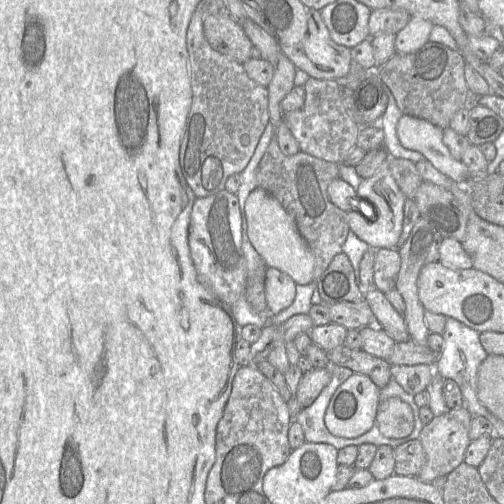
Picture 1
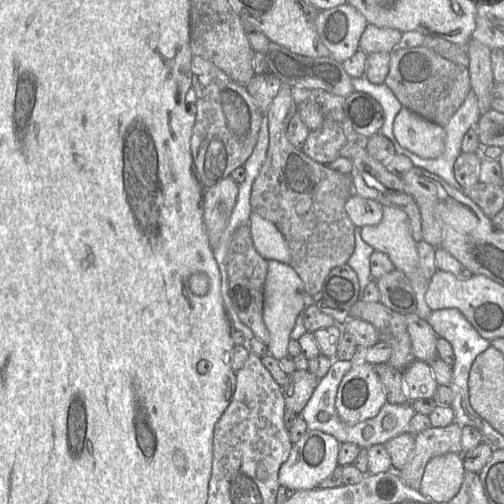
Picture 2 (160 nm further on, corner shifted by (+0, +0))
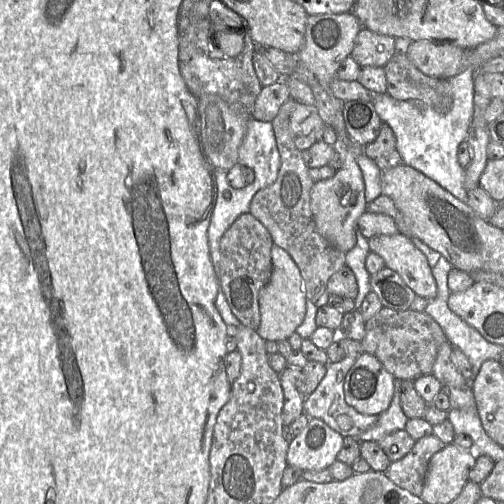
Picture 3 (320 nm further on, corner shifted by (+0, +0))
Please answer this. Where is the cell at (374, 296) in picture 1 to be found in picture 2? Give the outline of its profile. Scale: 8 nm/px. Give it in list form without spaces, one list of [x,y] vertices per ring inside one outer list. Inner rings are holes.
[[[416,312],[408,313],[405,316],[415,359],[431,363],[438,357],[438,335],[428,321],[420,318]]]

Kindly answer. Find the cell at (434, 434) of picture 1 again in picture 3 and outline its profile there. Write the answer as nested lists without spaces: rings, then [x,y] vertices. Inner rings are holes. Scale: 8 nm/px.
[[[433,434],[425,436],[415,441],[411,451],[403,458],[391,462],[384,473],[394,484],[420,497],[430,460],[444,446]]]

